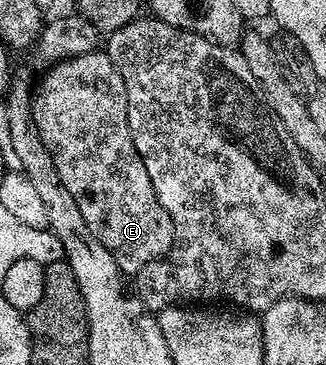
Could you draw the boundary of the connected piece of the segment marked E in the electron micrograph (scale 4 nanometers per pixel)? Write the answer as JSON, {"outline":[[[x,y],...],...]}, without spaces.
{"outline":[[[105,52],[67,58],[49,67],[45,73],[46,79],[39,86],[37,83],[32,94],[34,123],[40,132],[40,140],[44,140],[52,156],[64,188],[72,192],[72,200],[76,200],[80,207],[80,216],[90,237],[108,248],[123,275],[137,275],[144,264],[169,254],[174,246],[174,225],[152,188],[152,180],[148,176],[148,168],[144,168],[140,152],[136,152],[136,144],[128,128],[124,80]]]}

